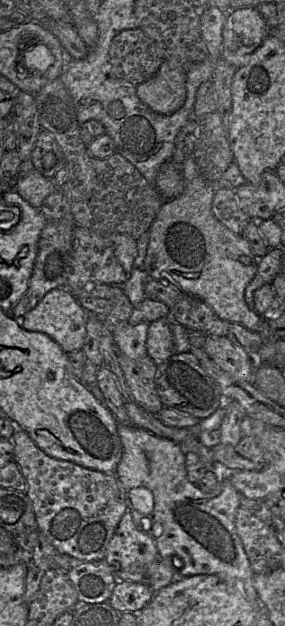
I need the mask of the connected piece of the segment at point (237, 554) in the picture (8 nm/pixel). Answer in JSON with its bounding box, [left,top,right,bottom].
[114,424,260,602]

